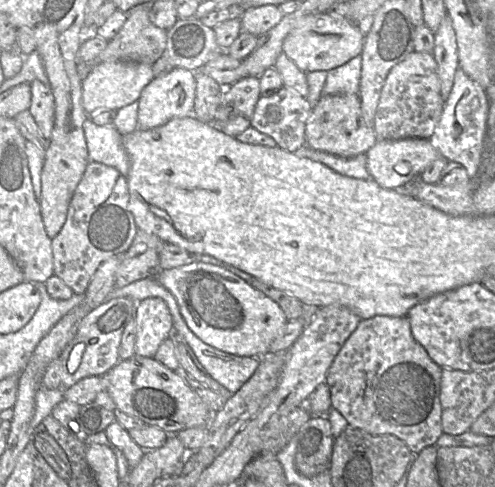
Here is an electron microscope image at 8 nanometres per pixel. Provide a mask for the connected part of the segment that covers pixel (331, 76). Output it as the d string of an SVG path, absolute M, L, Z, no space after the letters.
M359 55L344 65L327 71L327 79L322 96L334 94L359 94L362 57Z

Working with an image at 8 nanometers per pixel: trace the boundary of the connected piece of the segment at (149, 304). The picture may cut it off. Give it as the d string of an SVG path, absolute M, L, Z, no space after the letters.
M159 297L137 304L135 355L154 357L160 345L173 333L173 318L166 302Z

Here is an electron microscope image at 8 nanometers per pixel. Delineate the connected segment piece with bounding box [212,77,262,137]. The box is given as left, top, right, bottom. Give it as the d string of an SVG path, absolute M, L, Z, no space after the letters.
M245 77L225 90L225 102L231 106L231 117L224 123L212 123L226 135L237 137L251 126L251 120L261 97L260 79Z

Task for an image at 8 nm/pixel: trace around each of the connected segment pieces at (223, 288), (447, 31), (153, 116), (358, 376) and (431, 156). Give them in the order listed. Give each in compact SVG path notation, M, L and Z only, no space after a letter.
M194 262L161 270L155 277L172 293L191 331L223 352L256 358L270 355L271 343L288 322L279 304L223 267Z
M449 16L443 19L434 36L435 48L433 55L438 66L441 96L444 102L446 102L452 90L457 69L459 68L456 32Z
M174 68L170 73L154 78L141 92L139 98L138 128L152 129L173 118L191 116L194 113L196 93L195 72Z
M375 316L359 321L356 329L335 356L326 374L325 383L329 386L332 408L342 414L348 425L364 430L372 435L394 435L405 442L412 454L418 454L425 447L435 445L443 433L439 397L441 374L442 368L432 361L426 350L414 339L407 317Z
M405 138L400 140L378 140L366 152L367 170L370 179L388 190L402 189L407 183L420 177L420 174L432 162L441 157L429 140L423 138Z

